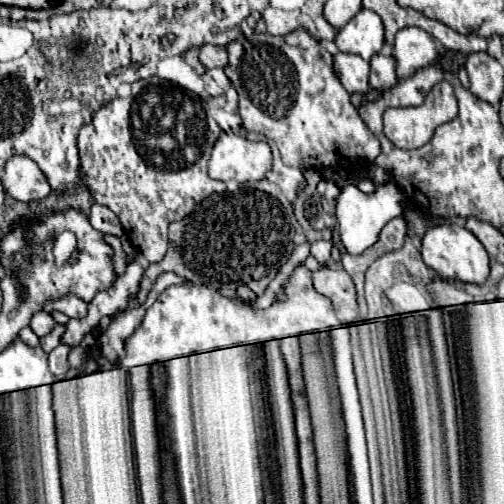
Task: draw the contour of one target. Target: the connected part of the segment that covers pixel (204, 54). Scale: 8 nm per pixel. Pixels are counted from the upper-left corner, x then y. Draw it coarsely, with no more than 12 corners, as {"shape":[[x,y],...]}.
{"shape":[[204,44],[200,62],[206,68],[226,68],[228,52],[222,46]]}

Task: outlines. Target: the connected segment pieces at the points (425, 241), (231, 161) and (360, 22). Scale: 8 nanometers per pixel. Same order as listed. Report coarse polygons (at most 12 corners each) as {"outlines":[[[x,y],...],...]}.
{"outlines":[[[462,224],[422,238],[424,264],[442,280],[484,284],[488,252]],[[222,132],[208,174],[240,184],[272,168],[266,142]],[[360,10],[336,46],[370,60],[384,46],[376,12]]]}

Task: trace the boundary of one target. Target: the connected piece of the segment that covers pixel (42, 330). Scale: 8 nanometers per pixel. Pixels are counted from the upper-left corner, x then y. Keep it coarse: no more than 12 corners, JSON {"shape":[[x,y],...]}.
{"shape":[[50,312],[34,314],[30,328],[42,338],[54,328]]}

